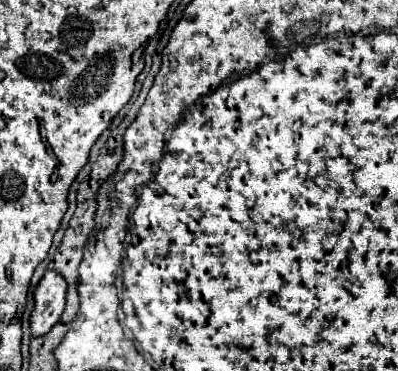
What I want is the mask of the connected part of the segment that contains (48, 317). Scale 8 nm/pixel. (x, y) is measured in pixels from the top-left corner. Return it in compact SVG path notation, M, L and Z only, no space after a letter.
M46 272L34 290L34 310L30 314L30 332L34 338L44 336L60 320L66 304L66 280L60 274Z

